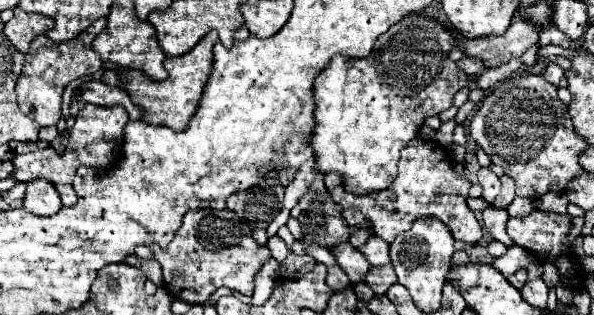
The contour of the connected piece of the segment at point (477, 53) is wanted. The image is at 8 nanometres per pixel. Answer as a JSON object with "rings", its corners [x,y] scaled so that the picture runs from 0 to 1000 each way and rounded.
{"rings":[[[865,54],[848,111],[822,111],[805,124],[771,124],[785,175],[815,194],[815,213],[842,213],[865,181],[886,168],[906,130],[906,92]]]}

